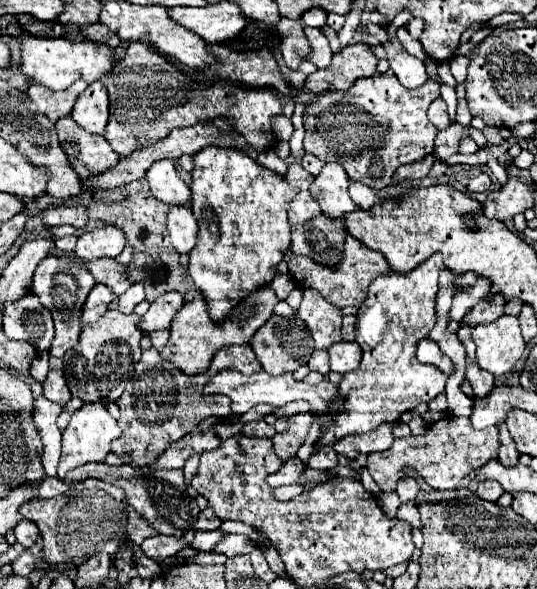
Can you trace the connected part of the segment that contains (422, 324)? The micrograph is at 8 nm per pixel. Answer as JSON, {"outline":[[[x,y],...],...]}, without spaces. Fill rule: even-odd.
{"outline":[[[436,253],[408,275],[388,271],[384,277],[376,277],[376,281],[372,281],[368,287],[368,297],[356,313],[356,341],[364,351],[362,361],[360,367],[346,373],[338,385],[344,405],[330,411],[332,423],[318,443],[328,445],[332,439],[368,433],[380,423],[394,423],[398,421],[400,413],[420,403],[430,403],[436,395],[444,393],[448,377],[444,377],[444,373],[440,373],[440,369],[434,365],[420,365],[416,361],[416,343],[422,337],[428,337],[428,331],[436,321],[434,301],[438,293],[440,269],[444,269],[444,263]],[[380,351],[384,351],[384,355]]]}

